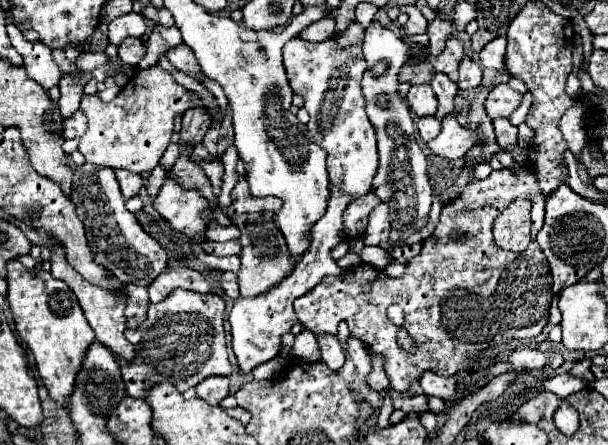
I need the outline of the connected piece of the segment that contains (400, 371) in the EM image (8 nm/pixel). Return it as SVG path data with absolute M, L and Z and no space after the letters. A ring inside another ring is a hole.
M508 168L494 170L486 180L470 182L466 190L460 194L460 198L444 206L440 214L440 222L434 230L434 236L424 240L422 252L406 264L406 272L402 278L392 280L384 272L370 268L370 264L348 268L346 272L338 276L325 276L312 292L308 292L302 298L296 298L294 310L296 310L300 324L304 324L314 334L336 336L338 322L346 320L350 326L350 338L358 338L364 344L364 348L368 348L370 354L380 354L384 358L384 370L388 374L390 386L398 392L406 392L410 384L418 380L426 370L432 370L440 376L454 376L458 370L470 368L478 360L482 350L484 352L494 350L498 344L506 344L512 338L524 340L524 338L538 336L548 324L550 302L552 302L552 274L550 274L546 256L542 254L536 240L522 254L506 252L498 248L492 240L494 218L512 200L526 198L526 196L534 202L532 204L532 234L536 238L538 230L544 226L544 204L546 204L544 196L540 196L536 176L530 170L520 170L518 174L512 174ZM458 234L462 234L466 240L460 242ZM390 304L400 304L406 312L406 320L402 328L414 340L416 348L412 352L396 348L396 326L386 316L386 308Z

